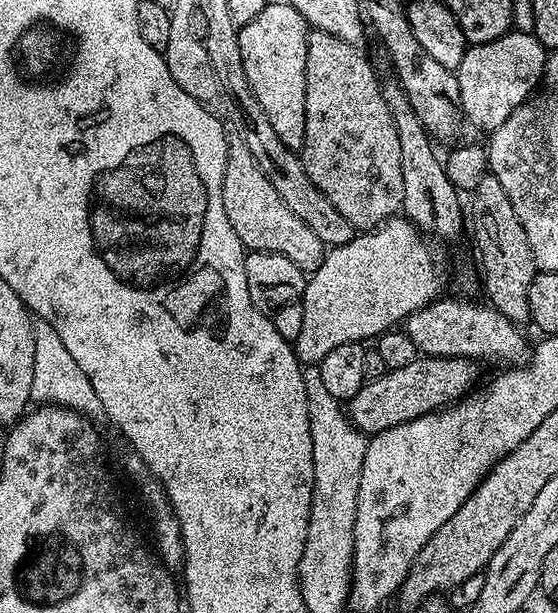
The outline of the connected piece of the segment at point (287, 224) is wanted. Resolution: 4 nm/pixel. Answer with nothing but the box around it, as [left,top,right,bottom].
[224,135,328,274]

